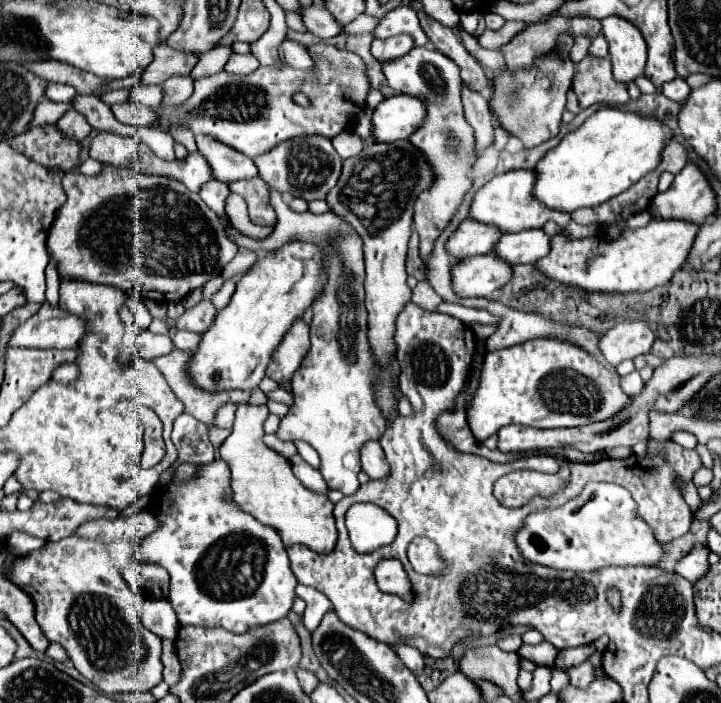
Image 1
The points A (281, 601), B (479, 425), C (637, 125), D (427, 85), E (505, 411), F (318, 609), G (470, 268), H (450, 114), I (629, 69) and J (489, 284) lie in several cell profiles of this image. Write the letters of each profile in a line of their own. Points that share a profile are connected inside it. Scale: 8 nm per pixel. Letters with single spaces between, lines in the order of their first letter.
A
B E
C
D H
F
G J
I

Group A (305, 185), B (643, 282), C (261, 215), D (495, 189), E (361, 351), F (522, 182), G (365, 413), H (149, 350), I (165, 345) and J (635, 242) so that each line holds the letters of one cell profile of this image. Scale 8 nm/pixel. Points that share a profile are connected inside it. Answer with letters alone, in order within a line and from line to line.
A
B J
C
D F
E G
H I

